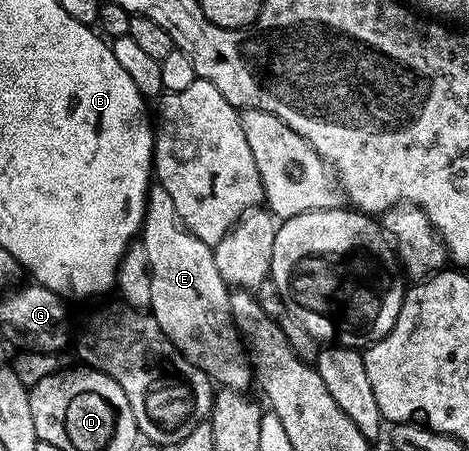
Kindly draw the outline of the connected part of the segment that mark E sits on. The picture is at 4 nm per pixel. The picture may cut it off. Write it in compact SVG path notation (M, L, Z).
M154 184L149 190L149 202L145 205L145 222L141 225L139 234L140 244L145 246L147 251L147 263L151 267L151 303L149 309L152 312L154 319L159 323L161 330L171 339L171 343L176 349L181 352L182 357L186 357L192 365L197 365L203 372L208 375L218 386L227 389L248 390L251 385L251 366L246 350L243 348L243 342L233 326L233 316L229 310L229 294L230 286L225 284L223 275L219 275L219 267L215 267L215 255L213 254L213 246L203 243L203 239L195 239L195 235L191 235L191 231L185 229L185 224L179 219L179 211L175 211L175 202L171 199L171 195L167 195L167 191L163 191L163 187L159 184Z

